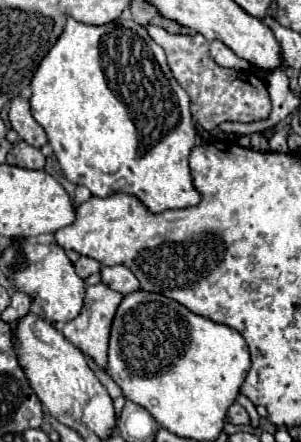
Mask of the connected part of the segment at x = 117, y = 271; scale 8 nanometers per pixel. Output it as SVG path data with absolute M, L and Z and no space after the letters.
M126 266L102 268L100 276L102 276L102 284L110 286L112 290L116 290L120 294L130 294L130 292L140 290L140 284L138 284L136 276Z

